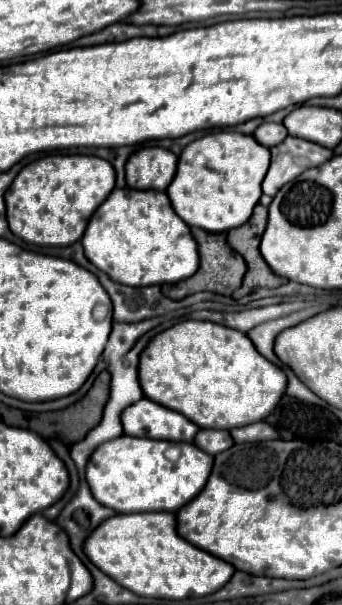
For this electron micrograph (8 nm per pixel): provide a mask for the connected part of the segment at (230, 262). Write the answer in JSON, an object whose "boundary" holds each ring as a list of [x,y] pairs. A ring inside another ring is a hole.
{"boundary":[[[191,228],[191,234],[193,234],[193,238],[199,244],[199,256],[201,256],[199,270],[191,278],[181,280],[175,286],[163,284],[161,292],[165,292],[165,296],[169,296],[173,300],[183,300],[183,298],[191,296],[193,292],[197,292],[195,288],[221,288],[221,290],[213,290],[213,292],[233,294],[243,282],[243,276],[245,276],[245,270],[247,270],[245,268],[245,260],[239,254],[235,256],[233,248],[229,248],[229,244],[227,244],[225,234],[211,234],[211,232],[205,232],[205,230],[199,230],[199,228]],[[187,288],[191,288],[191,290],[187,290]]]}

